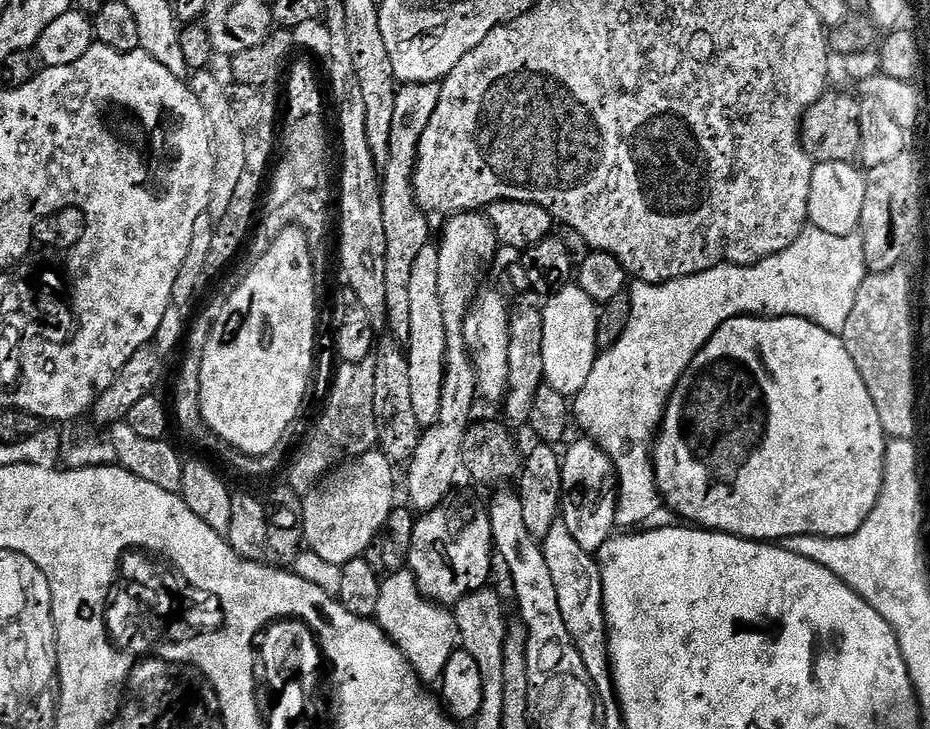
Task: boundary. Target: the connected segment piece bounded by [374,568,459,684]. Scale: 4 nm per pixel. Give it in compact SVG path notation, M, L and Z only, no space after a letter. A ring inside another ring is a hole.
M408 568L387 575L380 583L375 620L407 658L413 673L426 684L437 683L459 643L455 615L443 605L426 598Z

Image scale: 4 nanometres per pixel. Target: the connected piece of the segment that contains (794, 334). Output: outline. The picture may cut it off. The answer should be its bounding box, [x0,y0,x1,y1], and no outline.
[654,316,886,542]

